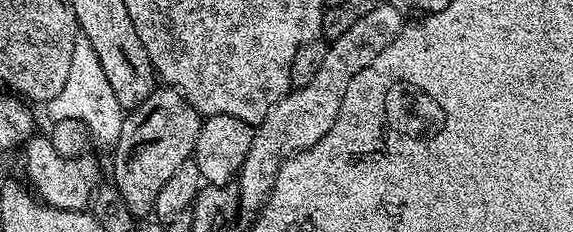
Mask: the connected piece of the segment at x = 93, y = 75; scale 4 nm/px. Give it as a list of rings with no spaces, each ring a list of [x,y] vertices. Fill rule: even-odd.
[[[86,42],[77,44],[75,54],[71,56],[70,73],[67,74],[66,83],[55,98],[46,101],[45,108],[50,121],[78,120],[88,129],[96,143],[98,141],[106,146],[117,143],[126,118],[125,109],[119,106],[119,100],[107,81],[99,58]]]

